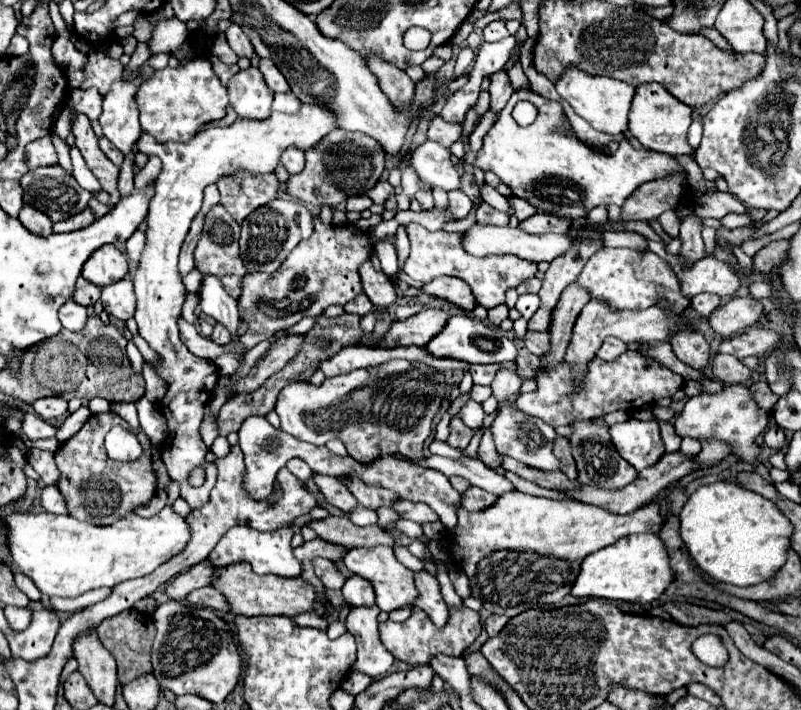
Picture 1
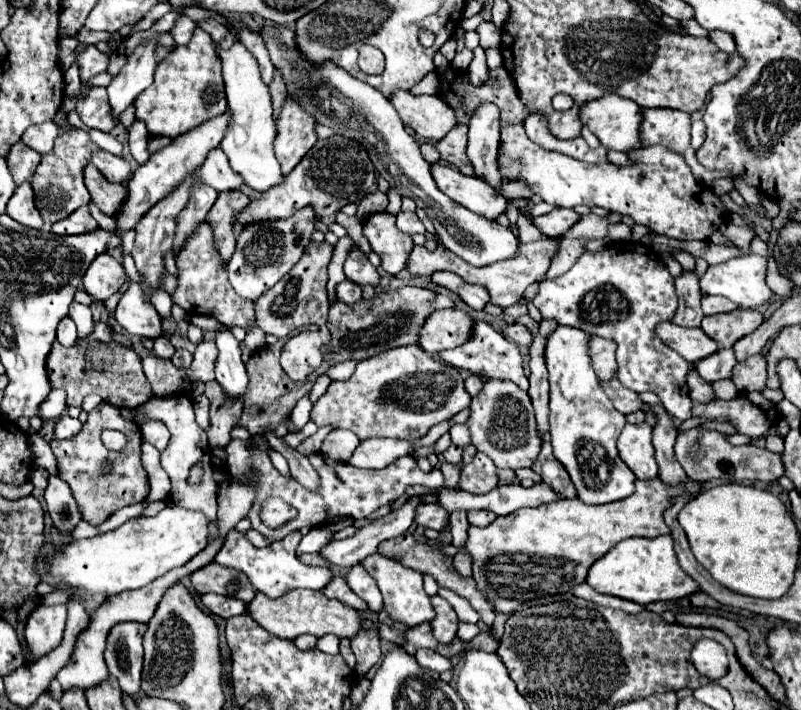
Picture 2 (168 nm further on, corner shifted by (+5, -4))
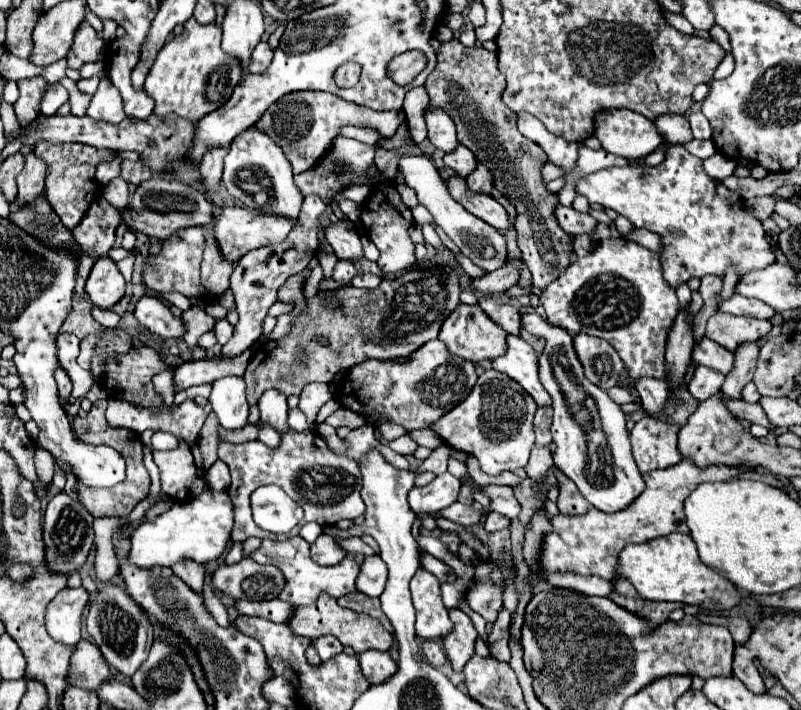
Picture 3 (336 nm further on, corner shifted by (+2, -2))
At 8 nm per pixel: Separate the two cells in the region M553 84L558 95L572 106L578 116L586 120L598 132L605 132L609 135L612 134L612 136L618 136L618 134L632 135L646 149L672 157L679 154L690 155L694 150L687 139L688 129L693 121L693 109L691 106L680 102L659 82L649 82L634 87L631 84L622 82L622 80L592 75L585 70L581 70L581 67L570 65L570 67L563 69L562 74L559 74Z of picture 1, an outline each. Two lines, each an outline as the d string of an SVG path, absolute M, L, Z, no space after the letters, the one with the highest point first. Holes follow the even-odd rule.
M570 65L553 82L558 95L570 106L578 116L582 117L598 132L618 136L628 134L628 114L635 87L615 78L592 75L581 67Z
M659 82L639 84L635 87L628 114L628 135L632 135L646 149L669 156L690 155L694 150L688 142L688 129L693 121L691 106L680 102Z

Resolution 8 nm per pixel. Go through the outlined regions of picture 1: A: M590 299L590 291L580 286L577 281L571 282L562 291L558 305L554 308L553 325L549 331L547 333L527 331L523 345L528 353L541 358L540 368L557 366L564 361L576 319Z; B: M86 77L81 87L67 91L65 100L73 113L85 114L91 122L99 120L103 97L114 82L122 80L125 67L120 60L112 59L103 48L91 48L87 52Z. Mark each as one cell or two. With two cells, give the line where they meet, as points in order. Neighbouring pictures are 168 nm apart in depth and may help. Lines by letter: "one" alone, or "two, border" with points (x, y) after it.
A: two, border (548, 332), (548, 337), (552, 344), (550, 350), (541, 359)
B: two, border (81, 88), (95, 88), (103, 96)

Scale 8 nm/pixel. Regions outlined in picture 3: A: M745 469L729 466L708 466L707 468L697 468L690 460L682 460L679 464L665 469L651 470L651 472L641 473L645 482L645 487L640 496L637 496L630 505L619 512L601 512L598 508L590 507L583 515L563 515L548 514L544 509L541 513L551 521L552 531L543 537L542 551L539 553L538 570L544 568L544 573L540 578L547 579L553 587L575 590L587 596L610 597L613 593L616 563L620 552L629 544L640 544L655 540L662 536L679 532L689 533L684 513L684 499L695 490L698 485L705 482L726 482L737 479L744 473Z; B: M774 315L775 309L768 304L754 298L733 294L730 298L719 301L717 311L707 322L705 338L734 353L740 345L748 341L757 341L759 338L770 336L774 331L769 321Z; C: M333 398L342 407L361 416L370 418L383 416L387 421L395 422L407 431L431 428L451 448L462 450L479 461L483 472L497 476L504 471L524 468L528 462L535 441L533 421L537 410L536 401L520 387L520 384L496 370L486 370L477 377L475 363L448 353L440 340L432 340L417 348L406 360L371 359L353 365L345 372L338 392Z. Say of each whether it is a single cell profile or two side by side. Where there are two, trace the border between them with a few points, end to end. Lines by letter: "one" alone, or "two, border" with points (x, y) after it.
A: two, border (547, 578), (553, 572), (572, 572), (581, 575), (597, 575), (612, 581)
B: two, border (717, 311), (743, 315), (769, 320)
C: two, border (477, 377), (464, 399), (444, 413), (431, 426), (432, 428)

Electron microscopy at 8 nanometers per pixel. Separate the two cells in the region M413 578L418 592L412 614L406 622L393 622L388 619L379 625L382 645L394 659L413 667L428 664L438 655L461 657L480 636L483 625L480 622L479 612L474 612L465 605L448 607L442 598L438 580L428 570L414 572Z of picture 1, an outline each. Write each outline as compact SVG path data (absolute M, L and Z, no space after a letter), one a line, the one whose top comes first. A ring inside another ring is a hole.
M428 570L414 572L413 578L416 590L418 590L413 608L418 607L418 609L424 610L436 626L445 626L449 612L448 606L442 598L438 580Z
M465 605L448 607L448 621L445 626L439 627L430 620L424 610L413 608L411 616L406 622L386 622L379 625L379 634L382 645L392 654L394 659L411 666L428 664L438 655L461 657L476 638L480 636L483 625L480 622L479 612L474 612Z

